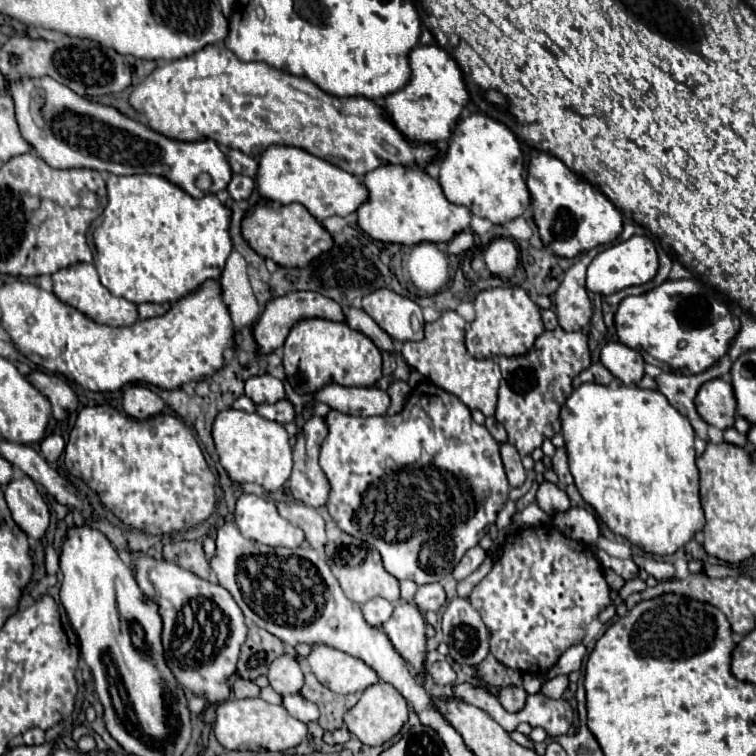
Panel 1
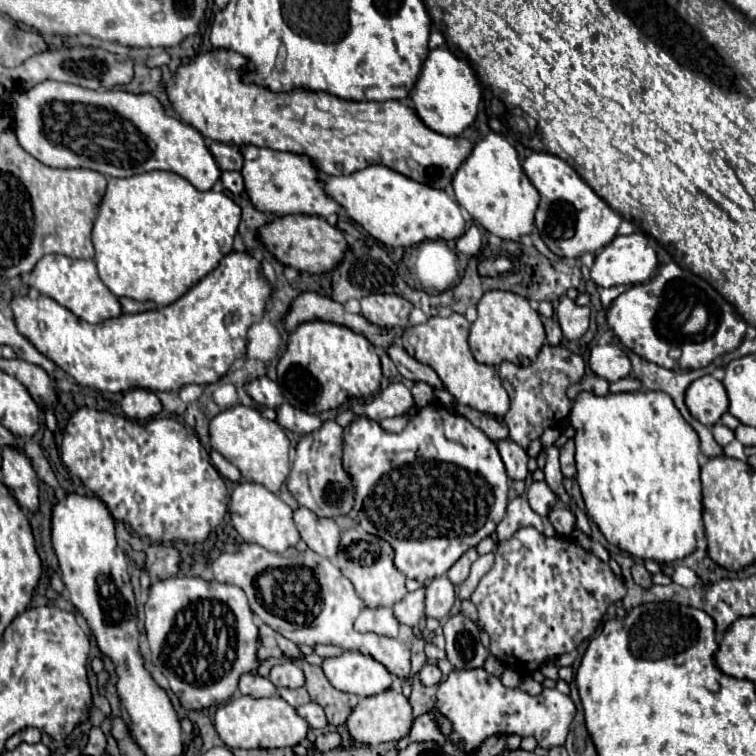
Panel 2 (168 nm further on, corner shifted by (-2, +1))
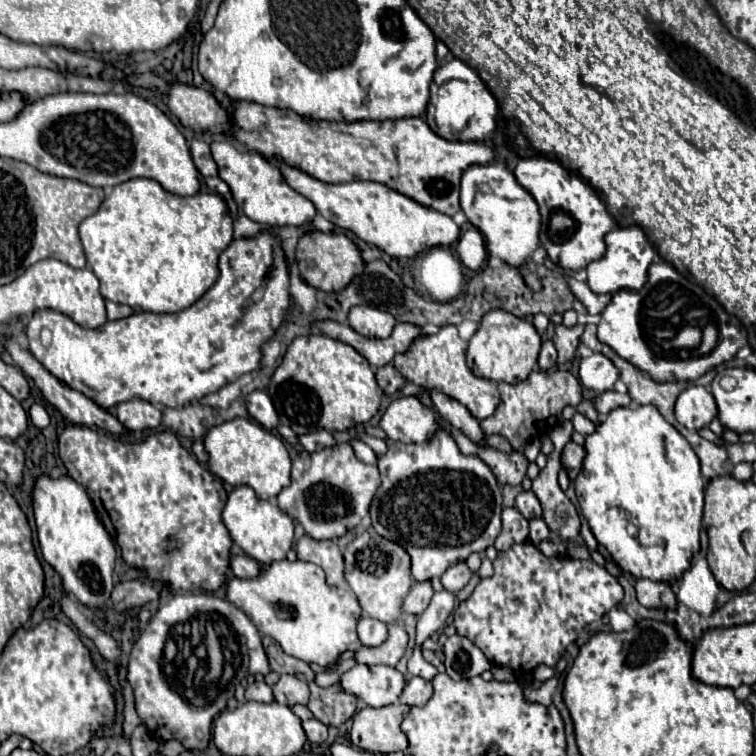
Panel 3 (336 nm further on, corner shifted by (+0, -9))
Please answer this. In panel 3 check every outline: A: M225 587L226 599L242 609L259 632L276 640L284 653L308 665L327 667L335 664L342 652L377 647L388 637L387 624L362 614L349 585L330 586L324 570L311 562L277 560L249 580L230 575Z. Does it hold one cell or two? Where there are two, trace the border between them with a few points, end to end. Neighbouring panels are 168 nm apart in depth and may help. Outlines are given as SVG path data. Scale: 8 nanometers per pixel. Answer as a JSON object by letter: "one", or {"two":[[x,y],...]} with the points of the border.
{"A":{"two":[[362,614],[356,621],[356,636],[361,646]]}}

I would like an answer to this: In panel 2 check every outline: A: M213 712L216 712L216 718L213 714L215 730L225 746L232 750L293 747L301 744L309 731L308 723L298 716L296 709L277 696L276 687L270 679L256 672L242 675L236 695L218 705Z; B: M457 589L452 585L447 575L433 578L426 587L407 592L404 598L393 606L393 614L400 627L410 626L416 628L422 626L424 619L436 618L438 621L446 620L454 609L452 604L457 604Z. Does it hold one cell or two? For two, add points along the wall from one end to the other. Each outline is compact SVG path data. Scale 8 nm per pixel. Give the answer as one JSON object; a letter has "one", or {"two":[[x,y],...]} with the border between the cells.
{"A":{"two":[[236,693],[247,694],[253,697],[276,695]]},"B":{"two":[[425,587],[424,603],[424,618]]}}

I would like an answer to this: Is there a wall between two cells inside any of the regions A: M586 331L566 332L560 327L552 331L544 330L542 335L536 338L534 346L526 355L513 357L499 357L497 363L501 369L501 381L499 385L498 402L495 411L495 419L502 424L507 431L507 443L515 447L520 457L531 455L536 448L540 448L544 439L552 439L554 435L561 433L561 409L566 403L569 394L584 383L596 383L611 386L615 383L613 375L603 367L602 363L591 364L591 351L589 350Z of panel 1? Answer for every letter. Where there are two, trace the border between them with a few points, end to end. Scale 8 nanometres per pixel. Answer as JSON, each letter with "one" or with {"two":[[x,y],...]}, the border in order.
{"A":{"two":[[590,363],[571,382],[571,386],[574,389]]}}

